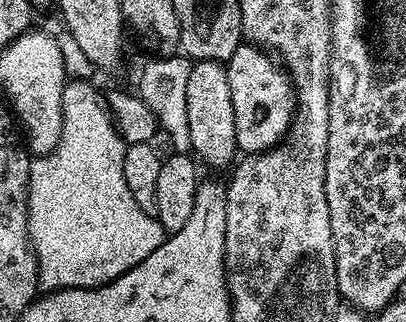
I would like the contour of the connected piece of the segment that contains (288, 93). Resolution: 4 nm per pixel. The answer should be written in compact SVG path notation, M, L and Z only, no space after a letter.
M243 42L227 61L231 106L235 106L235 138L242 153L256 154L275 148L286 139L293 123L295 93L289 73L266 49Z

